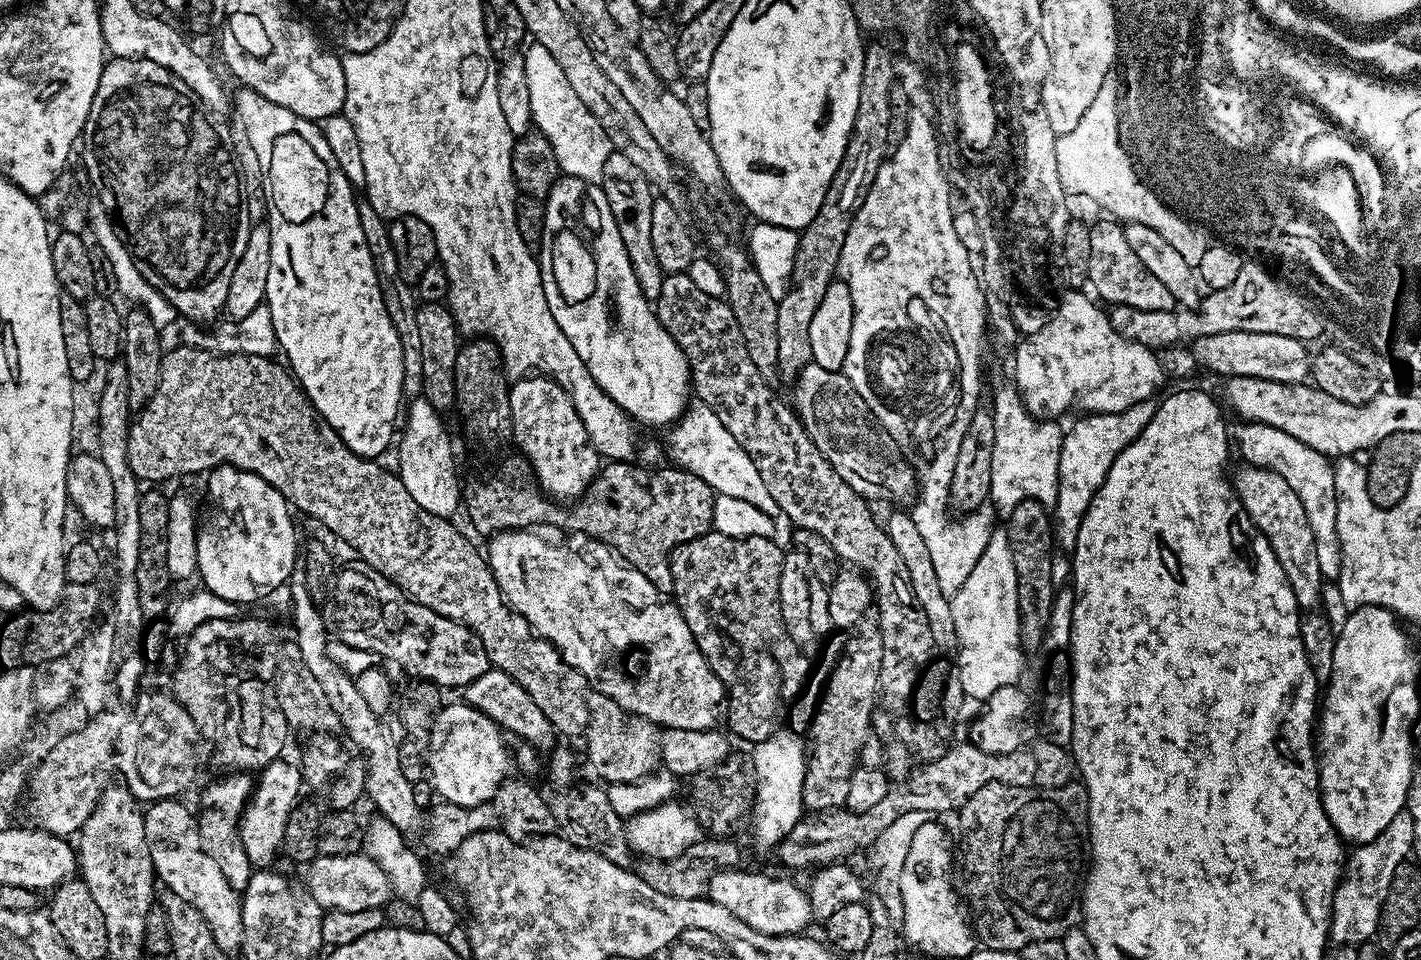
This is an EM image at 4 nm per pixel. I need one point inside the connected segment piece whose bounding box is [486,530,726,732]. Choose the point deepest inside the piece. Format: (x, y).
(607, 620)

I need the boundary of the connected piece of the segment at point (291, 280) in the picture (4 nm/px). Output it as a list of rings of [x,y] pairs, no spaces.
[[[243,86],[237,87],[237,89],[236,96],[234,92],[234,112],[236,108],[237,114],[240,115],[240,124],[244,127],[245,134],[248,135],[248,144],[252,147],[252,152],[256,155],[257,162],[260,164],[268,164],[268,169],[265,170],[264,176],[268,179],[268,217],[266,217],[266,223],[270,230],[270,274],[266,278],[266,294],[264,298],[270,310],[270,318],[274,322],[274,334],[276,335],[279,351],[282,353],[282,356],[284,352],[285,357],[283,356],[283,359],[286,361],[287,367],[290,369],[292,375],[296,377],[296,383],[303,388],[304,395],[307,396],[308,400],[312,403],[314,411],[338,433],[342,438],[342,442],[346,442],[346,446],[350,450],[354,450],[354,454],[369,458],[380,458],[380,455],[387,450],[388,443],[392,440],[392,431],[394,431],[395,428],[397,431],[398,417],[402,412],[402,406],[400,410],[400,400],[402,401],[402,397],[404,396],[404,387],[402,386],[402,342],[398,342],[398,330],[394,330],[394,322],[390,322],[390,314],[386,314],[386,302],[382,302],[382,290],[378,286],[374,262],[370,258],[370,250],[366,246],[366,234],[362,234],[362,222],[360,221],[360,206],[357,193],[354,191],[352,183],[346,178],[346,174],[342,174],[342,166],[338,166],[338,158],[334,158],[334,150],[330,150],[330,146],[326,146],[326,138],[324,137],[323,131],[321,131],[313,121],[302,118],[290,110],[286,110],[286,106],[278,106],[274,102],[262,98],[262,96],[254,90]]]

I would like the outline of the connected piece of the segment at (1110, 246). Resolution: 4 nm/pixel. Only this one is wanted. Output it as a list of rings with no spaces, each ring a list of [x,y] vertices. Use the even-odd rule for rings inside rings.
[[[1103,219],[1091,225],[1090,234],[1090,270],[1087,283],[1096,287],[1095,295],[1108,306],[1121,304],[1134,306],[1138,310],[1173,311],[1178,303],[1170,291],[1166,290],[1166,286],[1154,274],[1150,274],[1150,270],[1130,250],[1123,227],[1115,219]]]

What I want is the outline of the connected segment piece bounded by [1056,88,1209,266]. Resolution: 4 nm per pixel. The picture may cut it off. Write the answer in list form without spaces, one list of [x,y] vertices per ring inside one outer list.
[[[1112,88],[1098,90],[1098,98],[1090,102],[1090,110],[1082,114],[1078,126],[1070,130],[1070,134],[1056,137],[1056,153],[1058,154],[1058,174],[1062,174],[1062,186],[1065,192],[1073,197],[1085,196],[1096,204],[1105,208],[1109,217],[1120,222],[1141,223],[1152,230],[1156,230],[1170,244],[1174,246],[1182,258],[1191,266],[1202,261],[1202,254],[1206,253],[1208,243],[1206,234],[1199,227],[1187,224],[1176,212],[1171,212],[1157,197],[1147,183],[1134,186],[1134,190],[1146,190],[1142,198],[1136,198],[1128,192],[1118,180],[1126,176],[1108,174],[1108,164],[1122,166],[1122,152],[1117,148],[1116,141],[1122,137],[1122,108],[1119,103],[1112,101]]]

